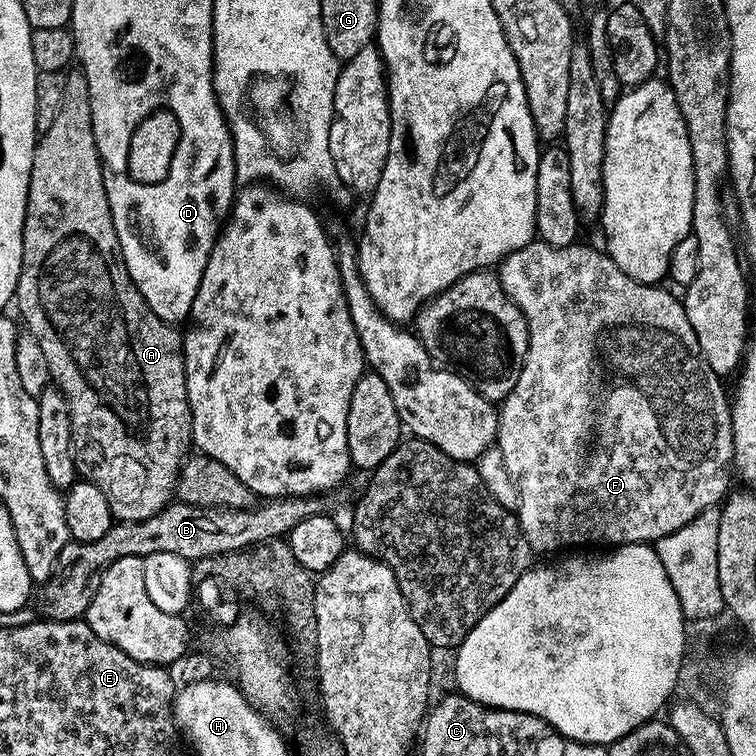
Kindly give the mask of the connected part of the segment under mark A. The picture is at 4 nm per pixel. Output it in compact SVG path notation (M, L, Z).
M69 71L66 75L66 90L62 93L62 107L58 109L58 118L50 130L39 133L32 159L26 214L24 215L24 237L22 238L22 270L18 278L14 308L20 311L19 319L24 319L23 327L42 346L42 355L46 357L46 366L50 366L51 383L59 388L68 399L72 414L72 442L76 449L76 470L87 483L98 486L110 502L110 510L117 521L145 520L173 503L176 496L176 484L180 478L180 468L190 455L192 443L192 411L186 390L186 366L184 365L184 338L175 332L169 321L158 318L150 310L146 298L130 278L128 267L124 265L124 256L120 253L118 234L114 230L114 218L110 214L110 202L104 185L104 163L100 160L98 146L94 138L94 126L90 114L90 86L83 71Z

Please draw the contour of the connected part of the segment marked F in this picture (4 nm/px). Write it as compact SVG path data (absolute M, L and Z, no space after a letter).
M536 238L531 244L522 246L522 250L510 253L498 268L506 294L522 310L528 323L528 349L522 374L514 390L499 405L500 426L496 431L494 444L500 448L504 461L510 462L518 450L516 437L532 438L532 446L516 456L518 461L524 463L512 466L510 471L520 499L520 529L536 554L556 552L570 544L586 544L592 541L602 542L604 544L601 545L604 546L655 542L677 532L694 517L715 509L730 491L728 468L730 472L730 465L734 460L730 396L729 393L724 393L724 388L720 385L723 384L721 377L716 376L714 370L710 370L710 366L706 366L706 362L700 357L698 338L694 334L694 326L690 326L690 318L686 318L683 303L677 297L675 300L664 286L643 284L618 270L607 251L599 247L583 248L582 244L577 242L569 248L555 248Z

